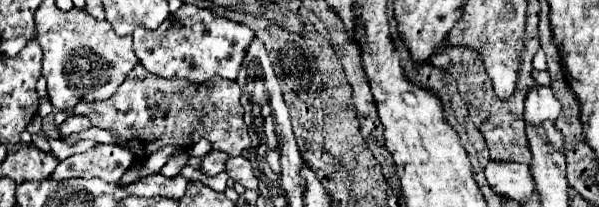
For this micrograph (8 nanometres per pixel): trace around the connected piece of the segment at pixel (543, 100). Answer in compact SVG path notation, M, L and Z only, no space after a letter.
M535 85L525 97L525 119L531 125L541 125L543 121L555 121L561 113L561 103L551 93L551 87Z

